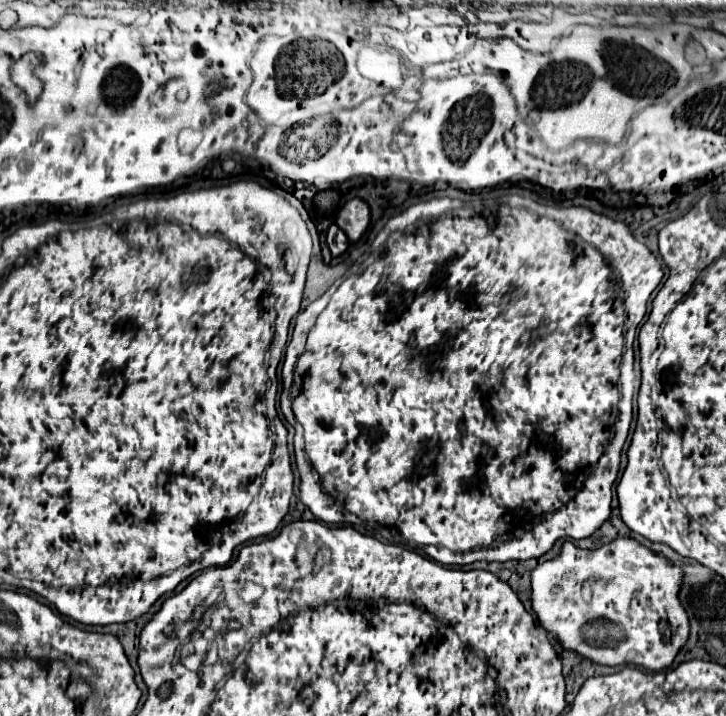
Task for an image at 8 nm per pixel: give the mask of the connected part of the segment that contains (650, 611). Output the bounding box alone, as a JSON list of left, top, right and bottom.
[531,537,689,671]

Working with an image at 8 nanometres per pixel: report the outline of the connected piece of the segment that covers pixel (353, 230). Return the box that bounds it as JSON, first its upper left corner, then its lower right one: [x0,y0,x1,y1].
[337,199,371,243]

